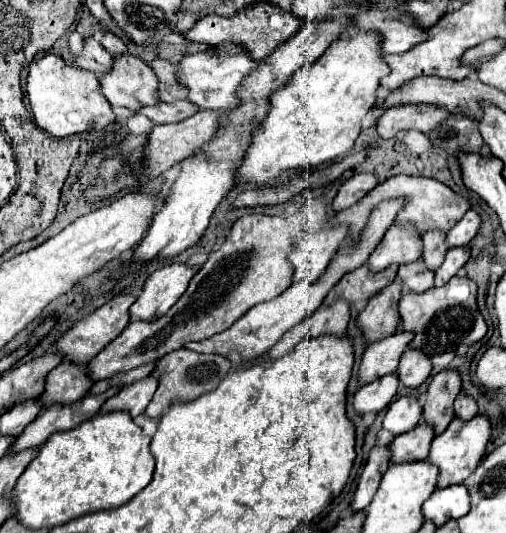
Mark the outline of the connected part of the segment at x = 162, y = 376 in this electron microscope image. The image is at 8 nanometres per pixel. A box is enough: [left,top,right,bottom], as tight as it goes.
[146,349,230,417]

